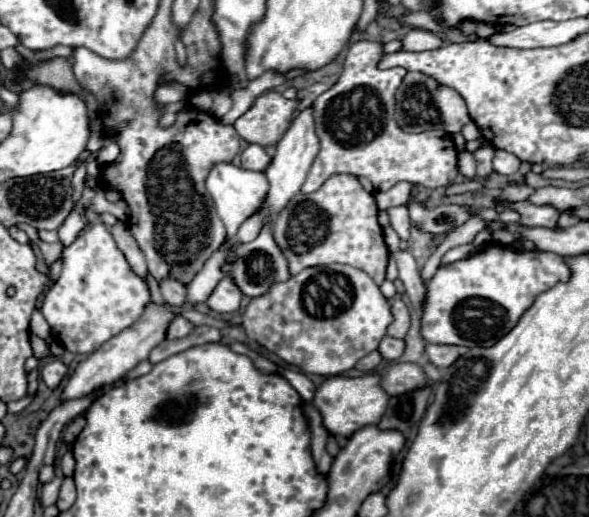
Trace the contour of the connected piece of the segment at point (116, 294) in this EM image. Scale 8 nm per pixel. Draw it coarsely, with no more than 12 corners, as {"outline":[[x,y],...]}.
{"outline":[[103,223],[63,249],[41,311],[97,351],[151,301]]}

